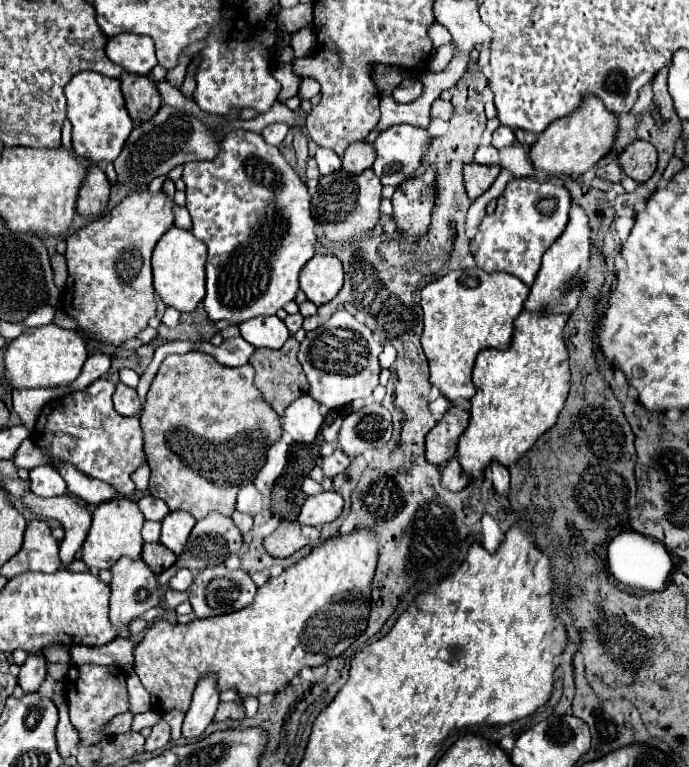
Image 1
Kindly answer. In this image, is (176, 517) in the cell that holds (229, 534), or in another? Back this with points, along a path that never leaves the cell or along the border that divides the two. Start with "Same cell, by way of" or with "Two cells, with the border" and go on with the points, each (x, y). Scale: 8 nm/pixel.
Two cells, with the border (178, 556), (184, 554), (185, 545), (188, 543), (189, 535), (191, 534), (193, 527), (196, 525), (196, 520)

